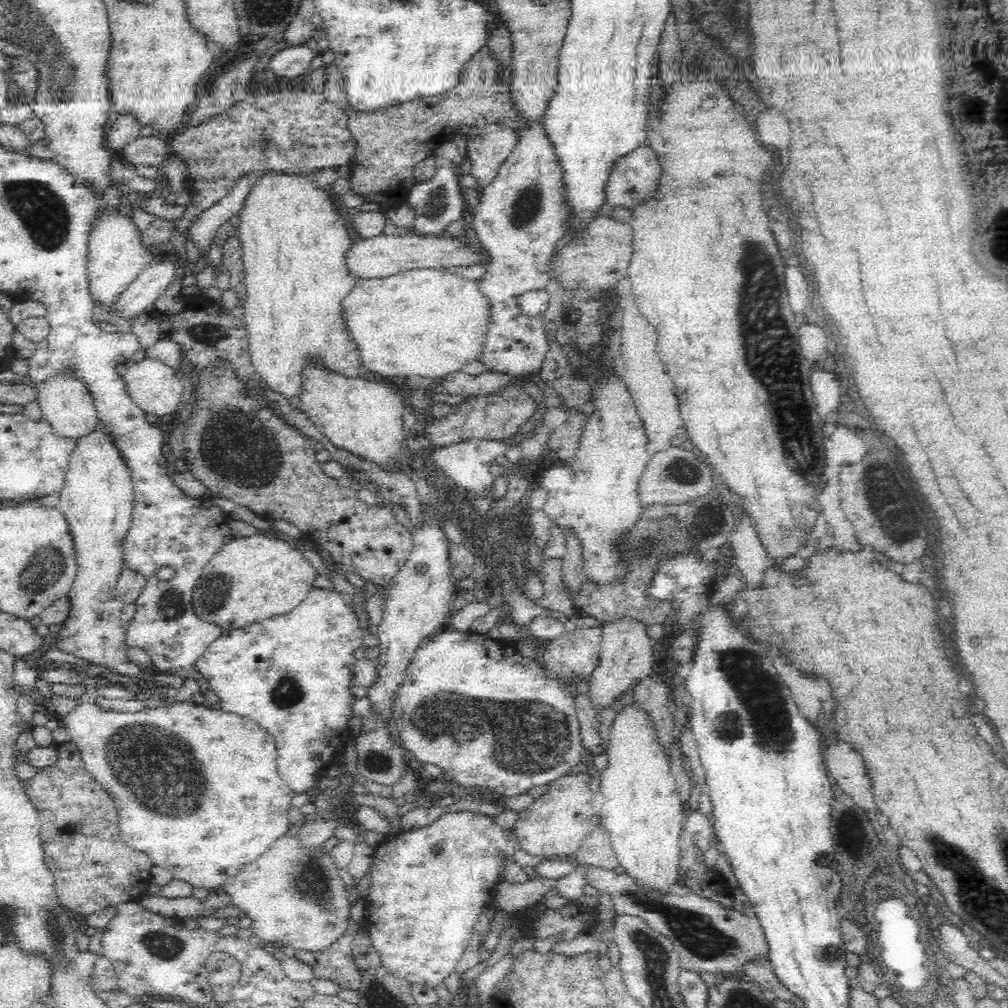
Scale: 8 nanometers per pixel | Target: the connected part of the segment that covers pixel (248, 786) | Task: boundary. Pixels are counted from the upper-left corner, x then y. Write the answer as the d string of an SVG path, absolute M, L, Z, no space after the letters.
M199 697L190 702L174 702L174 704L156 708L147 707L134 712L105 711L98 704L82 701L76 710L64 718L61 725L68 732L71 742L80 750L87 772L94 781L108 790L110 798L114 798L120 814L122 840L126 840L126 844L133 849L146 854L153 865L169 870L174 878L188 882L192 888L206 888L215 894L226 880L240 874L242 866L262 856L280 836L285 836L288 831L288 810L295 794L277 773L277 745L274 737L268 734L266 728L262 728L260 724L248 718L242 718L236 713L224 712L222 709L206 708Z

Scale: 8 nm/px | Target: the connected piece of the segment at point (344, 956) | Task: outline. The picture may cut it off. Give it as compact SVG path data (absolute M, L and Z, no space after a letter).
M353 933L341 934L332 944L320 950L299 950L295 956L314 969L318 979L329 979L342 989L357 990L362 973L352 953Z

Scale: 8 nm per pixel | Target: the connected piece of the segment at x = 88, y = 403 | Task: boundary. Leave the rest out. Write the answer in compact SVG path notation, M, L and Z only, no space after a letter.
M60 367L55 373L47 376L46 380L31 383L32 388L36 390L36 400L43 419L52 426L56 435L74 437L74 440L85 435L99 422L92 393L80 377L70 367Z

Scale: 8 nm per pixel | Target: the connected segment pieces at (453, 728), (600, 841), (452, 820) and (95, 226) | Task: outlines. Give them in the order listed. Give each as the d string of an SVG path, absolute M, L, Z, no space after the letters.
M444 628L438 632L438 636L429 640L426 646L418 648L414 658L409 662L406 669L406 678L404 678L400 690L393 698L391 716L396 722L402 742L401 746L411 752L421 765L434 764L440 766L452 780L456 780L459 784L485 786L497 797L520 796L520 794L526 794L534 786L548 785L557 778L565 776L567 772L570 772L574 766L581 762L584 748L575 705L575 698L572 698L568 687L563 682L546 679L546 675L542 673L539 664L532 659L523 658L517 652L514 644L500 641L496 643L470 630L454 631Z
M599 825L588 833L583 843L572 857L575 864L590 867L616 868L619 865L616 853L612 850L610 835Z
M454 810L454 812L442 814L430 825L410 830L401 829L394 834L386 835L385 839L374 848L373 863L368 870L371 876L370 887L365 898L368 912L365 928L384 967L395 977L406 979L411 984L427 985L441 991L440 984L454 971L454 967L462 958L464 949L476 926L476 921L480 920L481 913L492 905L493 898L496 896L496 886L504 879L506 862L514 860L518 849L518 839L516 839L516 833L512 831L512 828L503 828L494 822L493 817L480 812L472 812L472 810Z
M102 206L93 216L87 232L86 279L94 308L104 308L104 312L115 314L120 296L134 280L149 268L159 257L159 252L150 250L142 241L142 233L136 228L130 216L122 213L120 206Z

